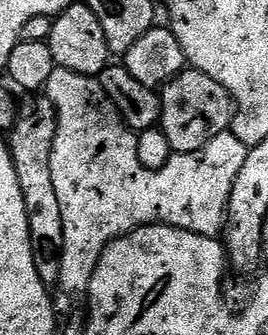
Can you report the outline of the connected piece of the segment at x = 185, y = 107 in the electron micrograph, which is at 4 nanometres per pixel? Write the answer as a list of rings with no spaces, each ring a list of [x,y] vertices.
[[[184,69],[161,90],[163,116],[161,129],[165,140],[169,140],[172,151],[177,154],[192,154],[197,148],[205,148],[209,140],[228,133],[233,117],[233,103],[229,92],[221,84],[209,80],[200,70]]]

